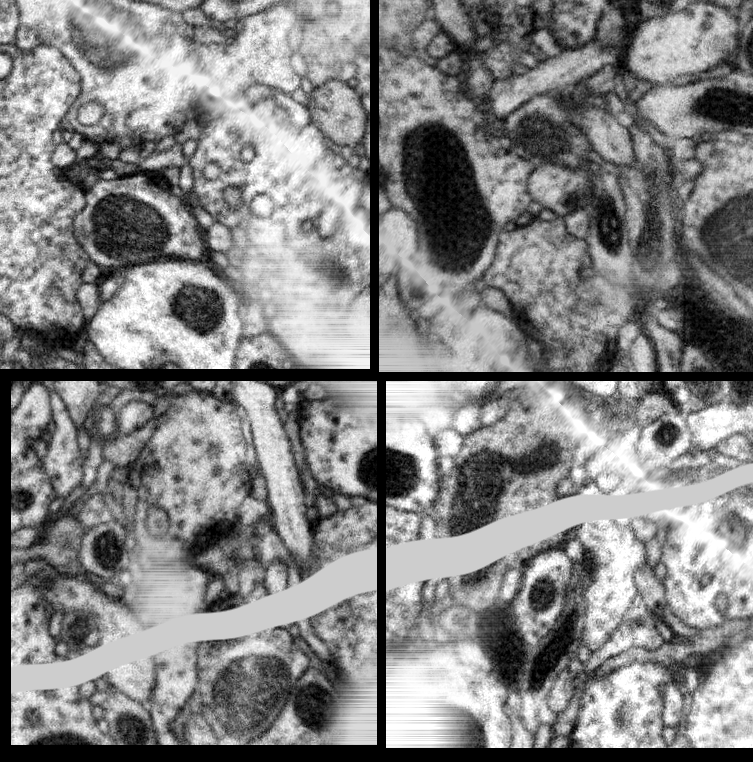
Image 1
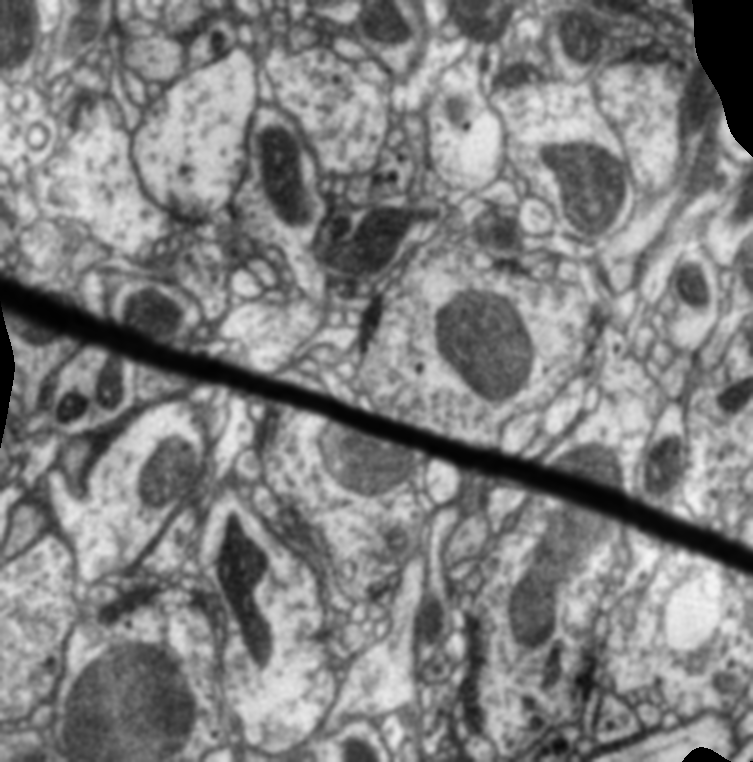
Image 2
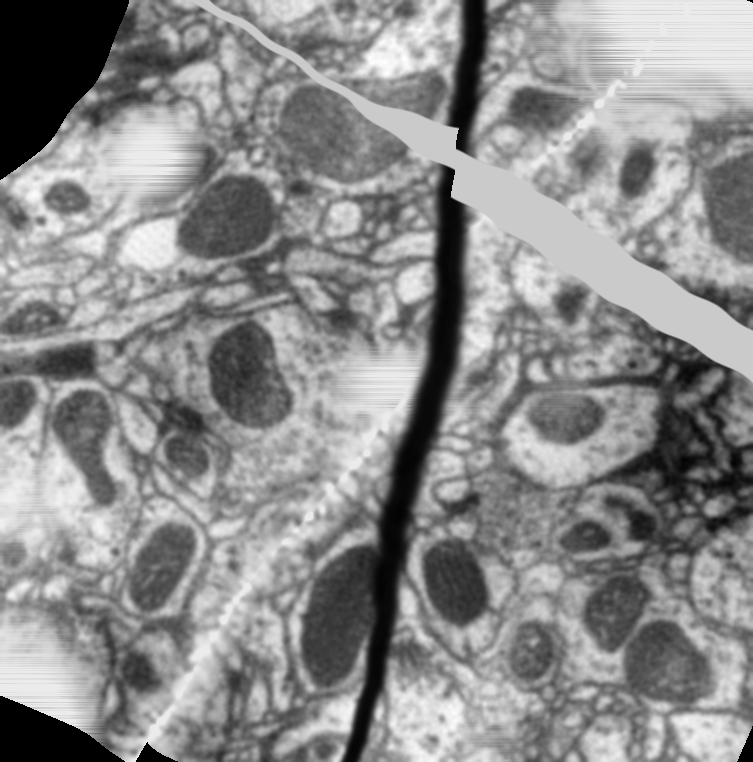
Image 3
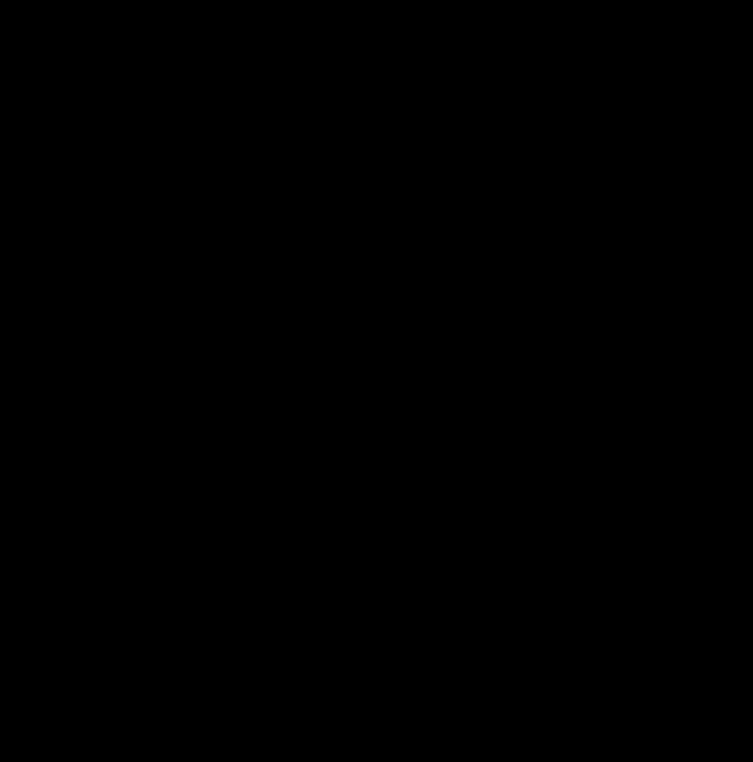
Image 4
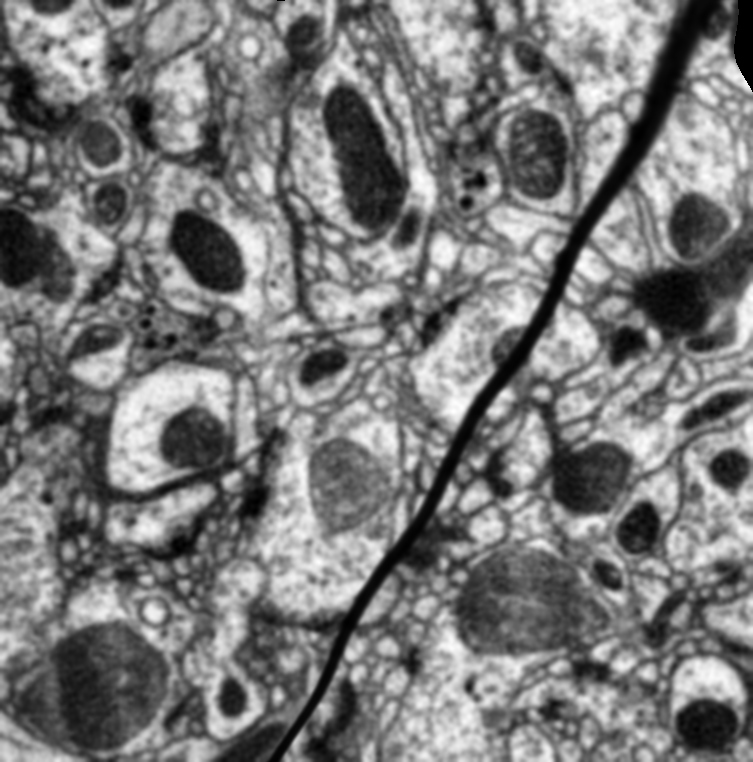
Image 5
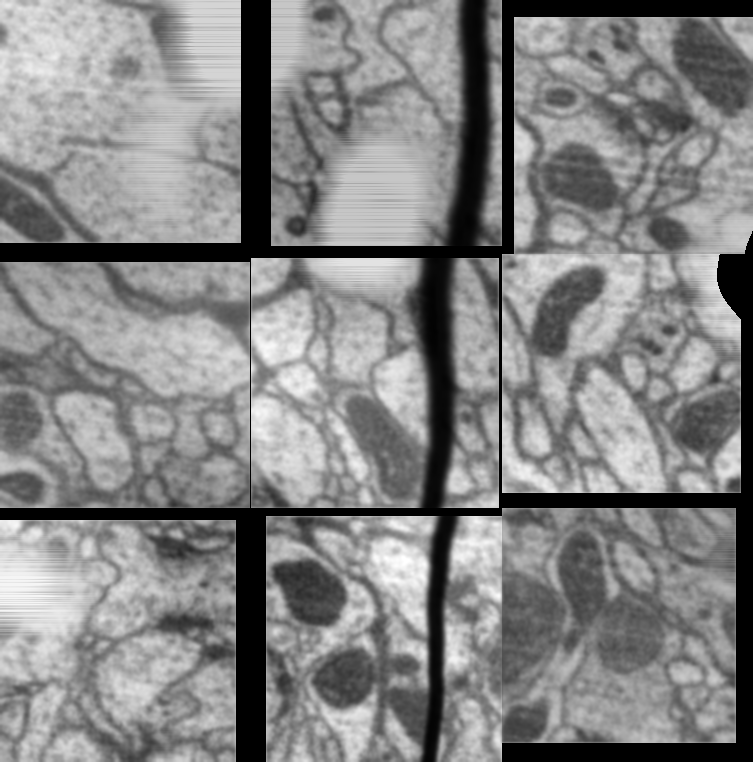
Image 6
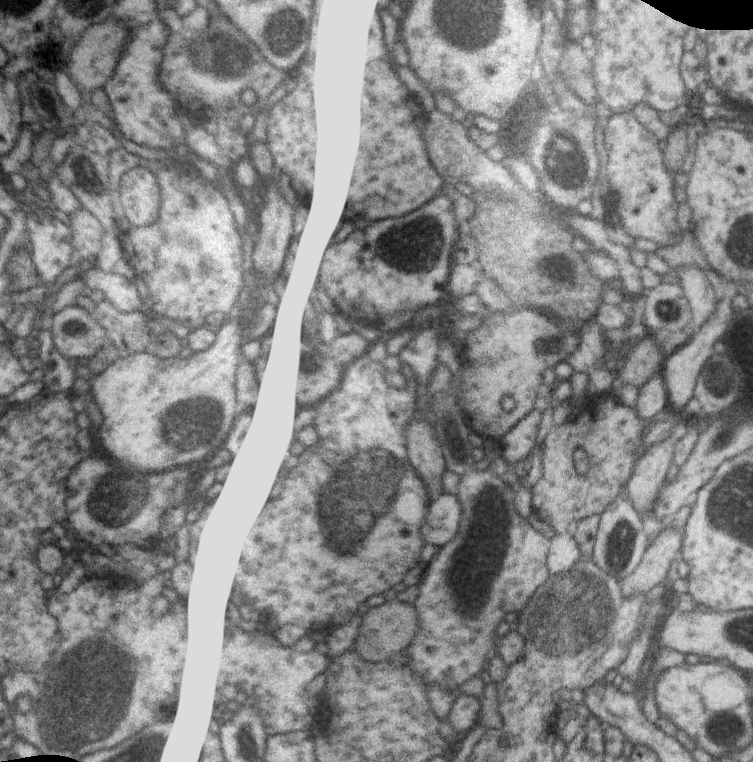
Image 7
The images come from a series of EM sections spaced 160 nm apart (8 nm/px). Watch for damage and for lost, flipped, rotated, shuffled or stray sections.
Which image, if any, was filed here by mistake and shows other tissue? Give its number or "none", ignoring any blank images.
6

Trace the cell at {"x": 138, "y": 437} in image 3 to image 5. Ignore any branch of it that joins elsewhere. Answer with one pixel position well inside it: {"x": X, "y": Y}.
{"x": 587, "y": 262}

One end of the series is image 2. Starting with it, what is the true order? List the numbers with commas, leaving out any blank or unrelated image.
2, 3, 5, 7, 1

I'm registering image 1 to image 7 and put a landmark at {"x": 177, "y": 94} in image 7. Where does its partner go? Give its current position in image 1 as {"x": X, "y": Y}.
{"x": 211, "y": 650}

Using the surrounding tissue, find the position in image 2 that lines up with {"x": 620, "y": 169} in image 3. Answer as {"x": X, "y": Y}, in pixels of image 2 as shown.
{"x": 286, "y": 660}

